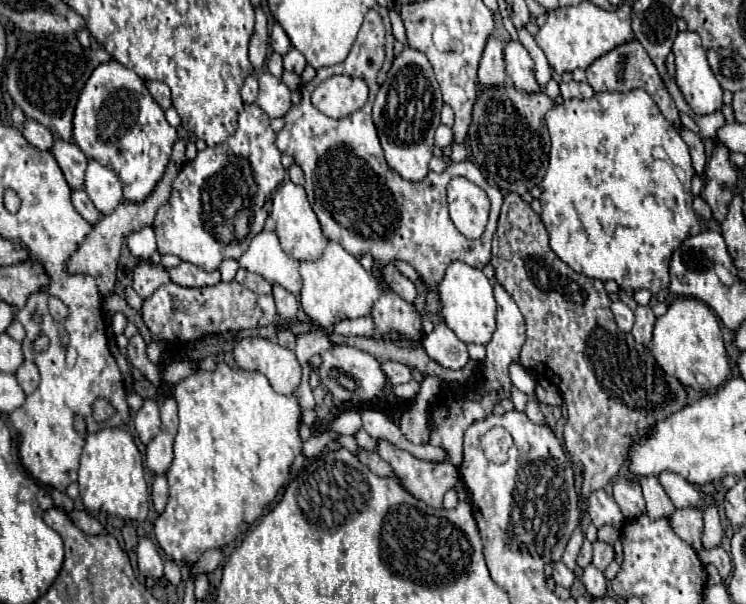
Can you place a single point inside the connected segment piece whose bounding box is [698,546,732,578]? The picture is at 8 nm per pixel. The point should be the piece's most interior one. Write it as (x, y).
(718, 556)

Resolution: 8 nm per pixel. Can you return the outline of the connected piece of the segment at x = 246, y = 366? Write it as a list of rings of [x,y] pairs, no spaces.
[[[244,338],[236,344],[234,358],[242,370],[264,374],[278,394],[294,394],[300,386],[302,366],[296,354],[274,340]]]

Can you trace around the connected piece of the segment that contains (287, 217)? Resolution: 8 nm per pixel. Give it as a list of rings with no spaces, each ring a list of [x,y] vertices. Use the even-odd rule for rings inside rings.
[[[286,180],[280,184],[280,188],[274,194],[274,204],[272,204],[272,218],[276,220],[276,234],[280,238],[280,246],[282,250],[296,258],[296,260],[318,260],[320,254],[324,252],[324,246],[328,244],[328,240],[322,234],[320,222],[314,214],[314,210],[308,204],[306,192],[302,186],[294,184],[292,180]]]

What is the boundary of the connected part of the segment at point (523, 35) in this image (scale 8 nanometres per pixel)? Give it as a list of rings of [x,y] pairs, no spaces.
[[[524,28],[518,30],[518,36],[520,36],[520,42],[524,44],[524,48],[528,50],[528,54],[532,56],[532,60],[536,64],[536,80],[544,88],[548,84],[548,80],[552,78],[552,68],[550,68],[550,64],[548,64],[548,60],[544,56],[544,52],[538,48],[538,44],[534,42],[534,38]]]

